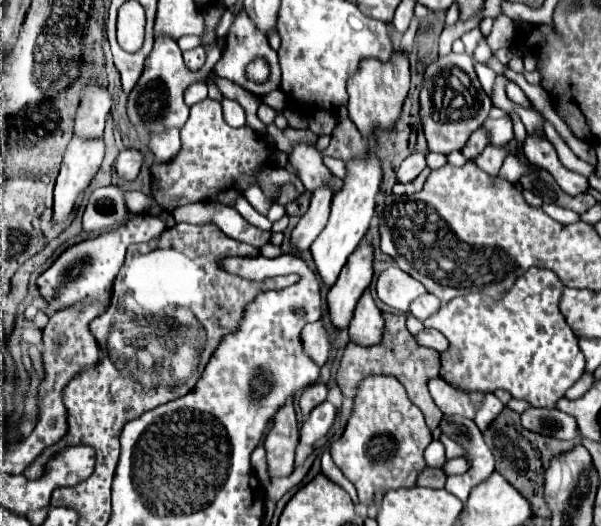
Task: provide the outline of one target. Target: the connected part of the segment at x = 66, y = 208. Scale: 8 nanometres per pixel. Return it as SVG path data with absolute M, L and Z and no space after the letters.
M76 136L66 148L62 168L54 188L54 216L52 224L70 220L78 196L88 188L104 158L102 140L78 140Z

